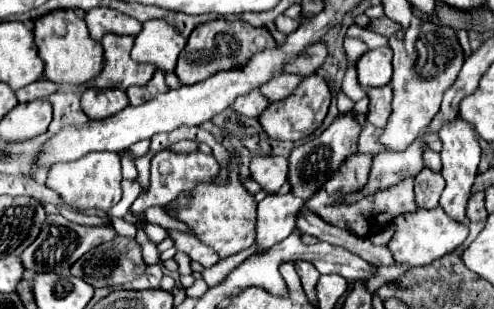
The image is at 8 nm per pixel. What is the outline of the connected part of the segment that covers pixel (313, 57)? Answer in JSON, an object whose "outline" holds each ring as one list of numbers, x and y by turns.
{"outline":[[317,43,315,47,309,47,301,57,287,63,285,73,295,73,301,77,313,75,323,65,325,57,327,57,327,43]]}

